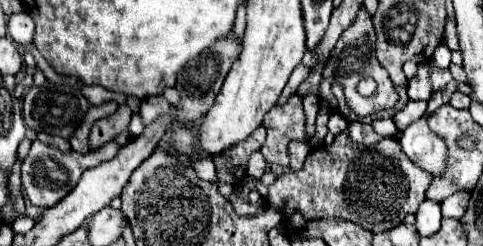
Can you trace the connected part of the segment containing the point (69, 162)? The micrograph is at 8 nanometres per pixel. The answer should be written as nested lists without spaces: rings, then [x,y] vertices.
[[[33,141],[29,155],[21,165],[21,181],[25,181],[25,195],[29,197],[29,201],[35,207],[43,207],[43,209],[53,207],[77,185],[77,181],[85,169],[97,167],[99,163],[113,159],[117,155],[117,151],[119,151],[119,145],[115,141],[109,141],[107,145],[99,147],[97,151],[89,151],[87,155],[75,153],[75,151],[61,153],[55,147],[49,147],[41,141]]]

